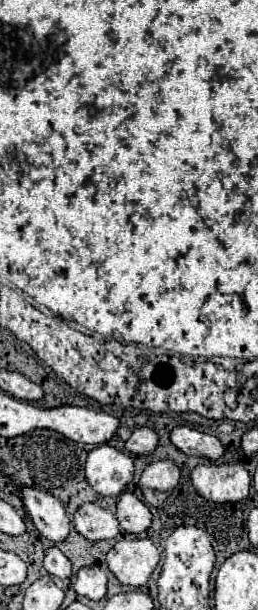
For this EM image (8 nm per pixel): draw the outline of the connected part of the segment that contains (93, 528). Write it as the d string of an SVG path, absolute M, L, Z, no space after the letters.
M82 503L74 513L74 529L88 541L114 539L120 533L120 525L114 513L94 503Z

